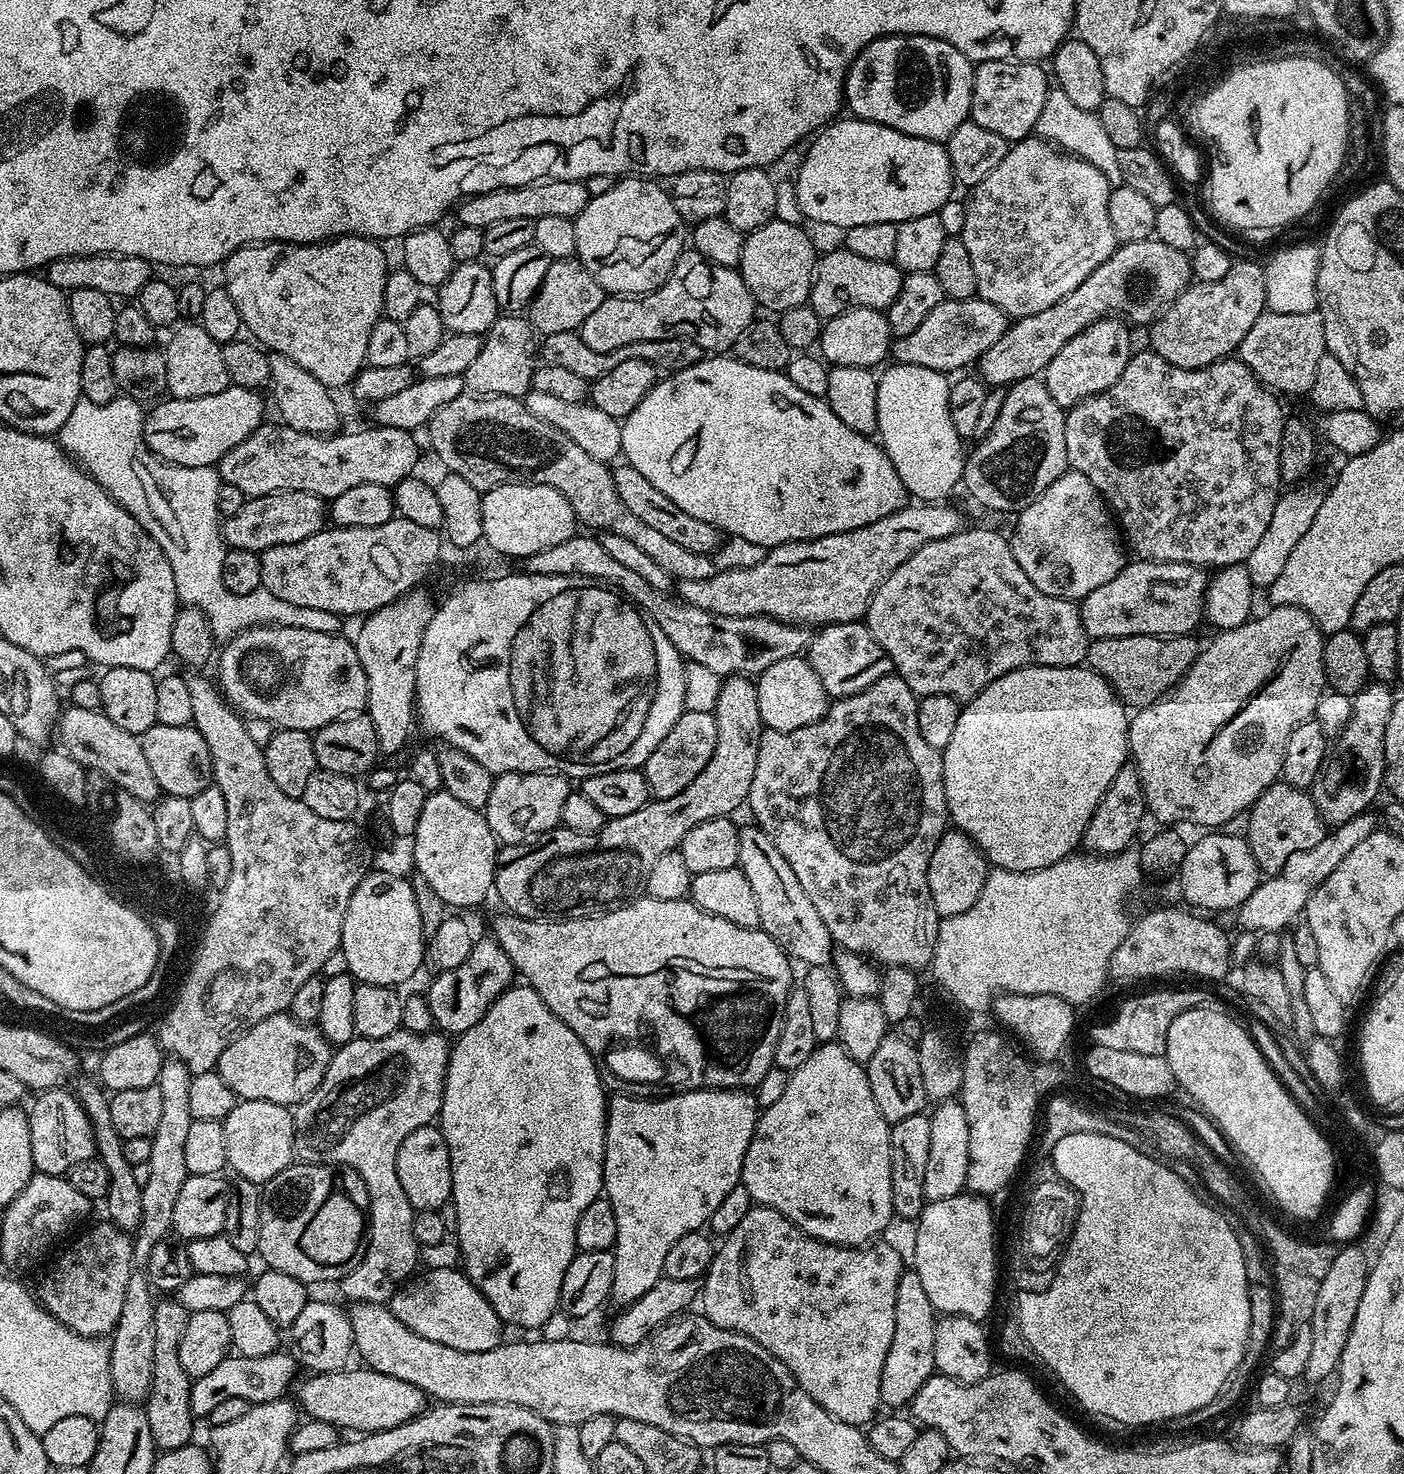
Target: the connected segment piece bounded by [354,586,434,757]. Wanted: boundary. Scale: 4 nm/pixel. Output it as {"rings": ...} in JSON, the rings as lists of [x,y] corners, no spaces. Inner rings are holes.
{"rings":[[[417,586],[405,596],[399,596],[394,602],[382,606],[377,612],[369,612],[363,617],[360,633],[354,636],[358,662],[362,662],[362,670],[366,670],[366,686],[368,687],[368,706],[366,715],[374,722],[374,734],[378,734],[378,746],[385,757],[392,756],[404,748],[404,743],[412,736],[412,724],[417,723],[416,715],[416,667],[418,666],[418,650],[422,646],[422,634],[430,622],[434,611],[434,600],[427,592],[427,587]]]}

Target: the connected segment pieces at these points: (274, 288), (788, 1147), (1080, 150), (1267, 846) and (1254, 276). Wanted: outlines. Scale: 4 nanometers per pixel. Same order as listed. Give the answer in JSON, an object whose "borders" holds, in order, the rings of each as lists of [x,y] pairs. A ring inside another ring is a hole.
{"borders":[[[[337,236],[327,242],[317,242],[315,244],[281,244],[279,242],[269,242],[267,244],[250,244],[239,248],[236,252],[230,253],[228,259],[222,265],[224,280],[222,287],[234,298],[238,306],[238,314],[242,314],[244,328],[250,333],[253,341],[259,342],[269,353],[277,352],[286,354],[286,358],[298,362],[302,370],[314,374],[318,382],[322,382],[328,388],[339,390],[340,387],[351,385],[361,368],[366,364],[366,342],[370,342],[370,330],[382,318],[382,290],[386,290],[386,278],[390,271],[390,263],[384,257],[384,252],[379,243],[369,240],[366,236]]],[[[820,1042],[817,1043],[814,1054],[810,1054],[810,1058],[806,1058],[806,1062],[802,1062],[802,1066],[798,1066],[798,1070],[789,1075],[786,1091],[782,1093],[782,1098],[778,1098],[778,1102],[774,1102],[774,1106],[765,1108],[759,1113],[756,1129],[750,1138],[750,1146],[746,1150],[746,1158],[742,1162],[740,1184],[749,1191],[757,1205],[778,1210],[790,1223],[799,1226],[808,1236],[827,1244],[841,1244],[844,1248],[858,1248],[875,1241],[879,1237],[876,1235],[886,1231],[888,1223],[894,1220],[891,1137],[890,1122],[884,1116],[884,1109],[878,1106],[878,1102],[874,1098],[865,1065],[850,1058],[850,1054],[846,1054],[846,1050],[839,1042]]],[[[1058,86],[1049,91],[1046,106],[1042,106],[1042,114],[1038,114],[1035,135],[1073,156],[1090,162],[1090,166],[1098,166],[1098,170],[1106,174],[1109,184],[1115,186],[1124,183],[1122,169],[1118,166],[1118,150],[1114,142],[1110,142],[1099,115],[1079,108]]],[[[1283,782],[1272,784],[1252,803],[1246,813],[1248,830],[1246,839],[1256,859],[1261,873],[1280,872],[1286,862],[1290,862],[1292,854],[1302,850],[1310,850],[1322,842],[1326,831],[1324,819],[1318,814],[1318,806],[1314,806],[1311,791],[1295,788]]],[[[1237,259],[1230,274],[1218,282],[1196,282],[1184,289],[1147,329],[1151,351],[1179,368],[1207,368],[1216,361],[1231,357],[1239,349],[1250,326],[1266,311],[1266,278],[1263,267],[1252,260]]]]}

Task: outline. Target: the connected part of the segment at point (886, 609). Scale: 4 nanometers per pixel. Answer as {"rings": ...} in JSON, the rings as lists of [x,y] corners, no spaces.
{"rings":[[[968,526],[950,534],[950,538],[938,538],[914,550],[872,595],[866,623],[878,646],[891,658],[895,675],[903,678],[918,698],[946,694],[967,702],[990,686],[990,682],[1002,678],[1002,674],[1032,664],[1074,668],[1088,658],[1090,637],[1082,626],[1079,603],[1042,594],[1026,578],[1026,570],[1018,566],[1009,537],[992,528]]]}

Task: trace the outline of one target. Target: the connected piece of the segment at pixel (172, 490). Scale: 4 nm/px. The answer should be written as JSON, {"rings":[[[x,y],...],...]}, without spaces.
{"rings":[[[123,394],[105,404],[81,398],[74,410],[70,410],[70,418],[62,422],[58,443],[67,455],[94,478],[94,482],[98,482],[98,486],[102,486],[102,490],[106,490],[106,494],[110,494],[110,498],[114,498],[114,502],[123,506],[140,523],[142,530],[146,530],[146,534],[150,534],[150,538],[154,538],[158,546],[162,546],[162,554],[166,554],[170,570],[174,570],[177,601],[189,608],[197,608],[208,619],[210,630],[220,642],[227,642],[239,632],[257,626],[339,633],[341,617],[335,616],[330,610],[314,610],[311,606],[294,606],[294,602],[282,602],[282,598],[274,598],[274,594],[270,594],[270,590],[264,587],[254,590],[254,594],[234,594],[226,590],[226,582],[222,582],[222,562],[226,545],[222,517],[218,510],[218,490],[222,483],[219,471],[166,464],[159,458],[144,460],[143,439],[136,438],[136,441],[132,441],[132,432],[140,434],[144,430],[146,412],[140,408],[143,408],[141,401],[131,400]]]}

